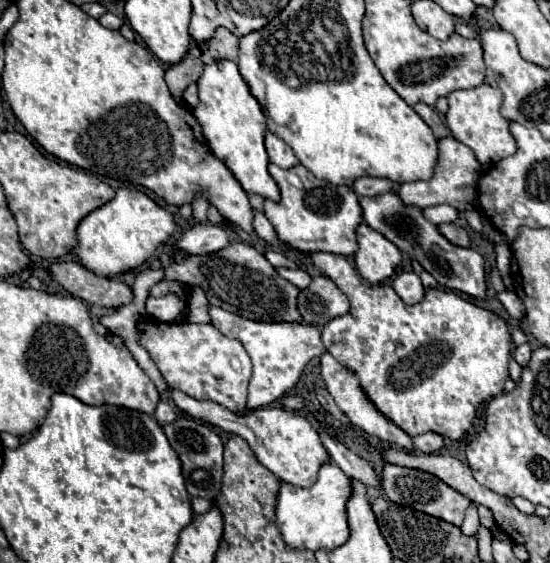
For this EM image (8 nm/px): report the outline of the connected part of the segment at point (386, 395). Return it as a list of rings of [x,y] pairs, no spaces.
[[[317,252],[311,254],[315,266],[329,276],[337,288],[349,298],[351,310],[339,318],[329,320],[323,326],[323,344],[343,364],[353,372],[367,394],[367,398],[391,420],[395,426],[405,430],[409,436],[419,436],[425,432],[437,432],[443,438],[459,440],[473,424],[477,406],[491,396],[503,394],[503,384],[509,374],[507,362],[511,352],[511,336],[507,322],[483,310],[451,290],[427,290],[425,298],[419,304],[403,304],[397,292],[389,284],[369,284],[357,270],[337,254]]]

